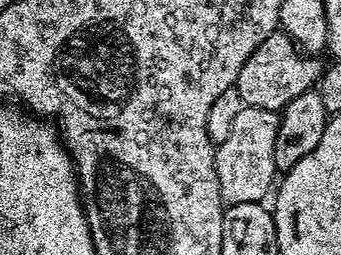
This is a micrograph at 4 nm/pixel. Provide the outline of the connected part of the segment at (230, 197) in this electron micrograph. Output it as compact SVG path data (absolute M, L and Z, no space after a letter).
M244 106L227 141L216 144L217 176L221 197L226 204L259 203L274 186L273 175L278 174L275 165L275 137L281 124L281 116L271 109L255 109Z

